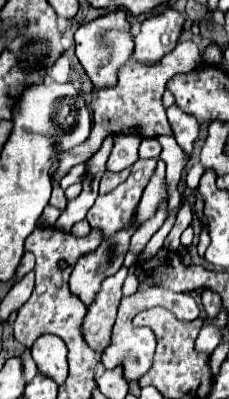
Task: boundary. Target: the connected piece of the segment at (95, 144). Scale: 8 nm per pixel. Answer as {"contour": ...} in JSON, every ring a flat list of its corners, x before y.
{"contour":[[180,41,174,51,162,57,156,65,140,65,136,61,128,61,120,73,118,73,118,85,114,89,100,89,96,91,96,99,92,101,92,133,82,143,70,149,60,157,60,165,54,173,54,183,60,183,60,179,78,163,88,161,102,145,104,137,110,133,132,133,140,137,158,137,158,135,170,135,170,125,166,119,166,109,162,105,162,93,166,91,168,79,172,79,176,73,188,73,200,65,200,51,196,43,192,41]]}

